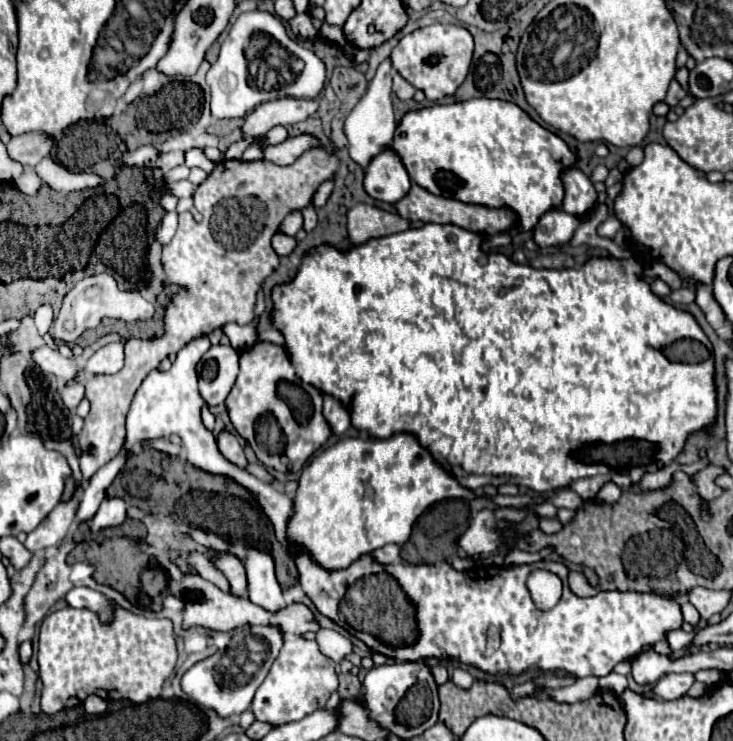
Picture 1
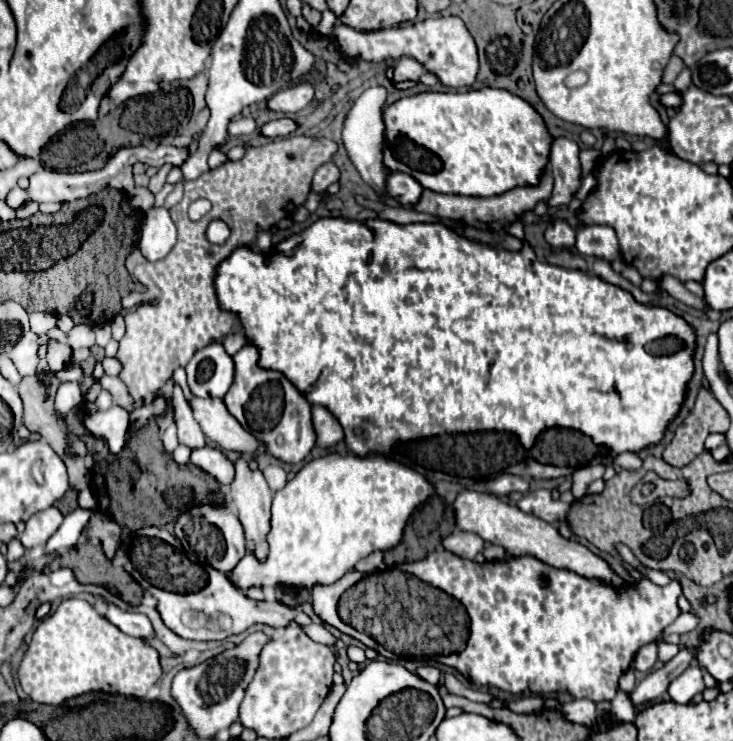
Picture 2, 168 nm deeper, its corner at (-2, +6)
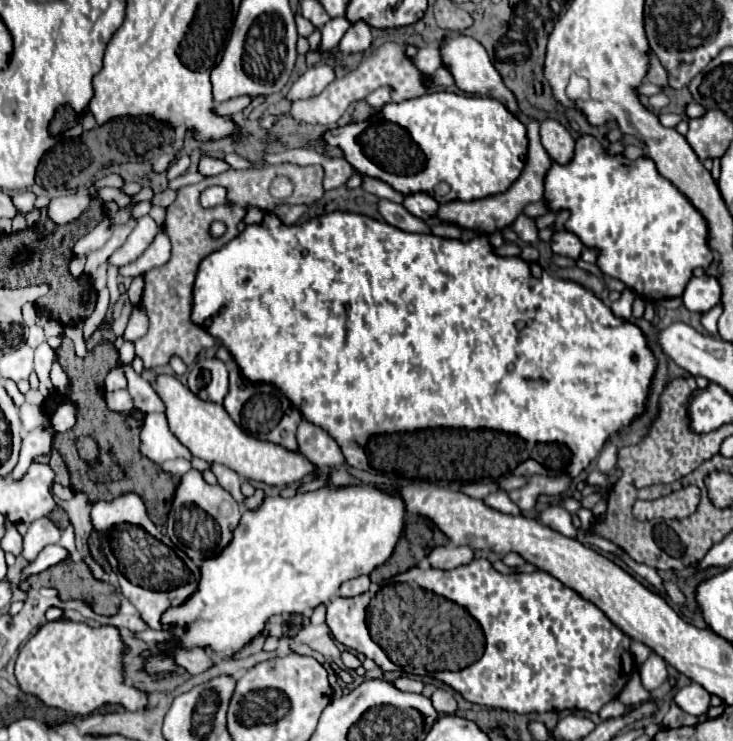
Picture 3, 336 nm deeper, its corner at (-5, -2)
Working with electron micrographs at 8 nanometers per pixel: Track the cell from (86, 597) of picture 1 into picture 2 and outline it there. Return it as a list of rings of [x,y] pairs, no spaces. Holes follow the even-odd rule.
[[[98,598],[98,604],[104,606],[102,616],[108,618],[116,628],[120,628],[124,634],[130,636],[140,636],[140,638],[150,638],[152,636],[152,624],[144,614],[136,614],[130,610],[122,610],[116,604],[106,602],[104,598]]]

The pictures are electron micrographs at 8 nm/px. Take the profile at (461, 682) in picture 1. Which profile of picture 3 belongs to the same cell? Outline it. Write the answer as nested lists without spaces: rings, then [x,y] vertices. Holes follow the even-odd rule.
[[[439,688],[439,690],[433,692],[431,704],[435,706],[435,710],[439,710],[439,714],[453,714],[457,710],[455,698],[447,690],[443,690],[443,688]]]

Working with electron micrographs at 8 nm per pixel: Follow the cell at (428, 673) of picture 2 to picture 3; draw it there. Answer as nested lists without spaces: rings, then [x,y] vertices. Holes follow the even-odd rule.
[[[401,676],[401,678],[393,680],[393,686],[397,690],[403,690],[403,692],[421,692],[423,690],[423,682],[421,680],[407,678],[407,676]]]

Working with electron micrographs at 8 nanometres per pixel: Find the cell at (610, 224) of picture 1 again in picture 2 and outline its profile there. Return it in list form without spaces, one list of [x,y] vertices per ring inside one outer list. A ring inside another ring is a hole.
[[[588,224],[576,234],[576,250],[582,256],[598,256],[608,262],[620,256],[620,244],[612,226]]]

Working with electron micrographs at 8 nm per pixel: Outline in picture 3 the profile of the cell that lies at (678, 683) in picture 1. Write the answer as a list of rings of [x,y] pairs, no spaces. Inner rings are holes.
[[[691,682],[691,684],[685,686],[685,688],[681,688],[681,690],[675,694],[677,706],[679,706],[683,712],[691,714],[691,716],[703,716],[703,714],[709,710],[709,700],[711,700],[709,692],[707,692],[703,686],[695,684],[695,682]]]

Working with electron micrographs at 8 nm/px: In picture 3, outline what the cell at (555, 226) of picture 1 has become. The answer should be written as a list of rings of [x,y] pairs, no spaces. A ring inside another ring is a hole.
[[[559,230],[559,232],[555,232],[551,236],[551,250],[555,254],[561,254],[561,256],[577,260],[579,254],[581,254],[581,248],[583,248],[581,240],[575,234],[567,232],[567,230]]]

